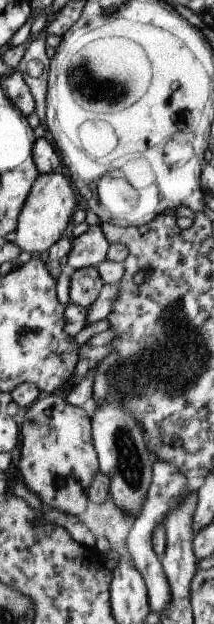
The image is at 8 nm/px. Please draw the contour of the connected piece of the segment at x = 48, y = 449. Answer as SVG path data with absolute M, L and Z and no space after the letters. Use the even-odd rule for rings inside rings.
M50 393L44 398L40 396L26 408L20 436L21 450L19 450L20 456L19 462L17 462L19 469L17 476L26 489L44 503L45 509L55 509L61 513L75 514L76 516L82 514L87 505L87 488L90 479L98 470L97 458L91 443L90 418L87 416L87 412L80 407L70 406L57 393ZM57 476L62 476L65 480L65 484L61 488L56 485Z

